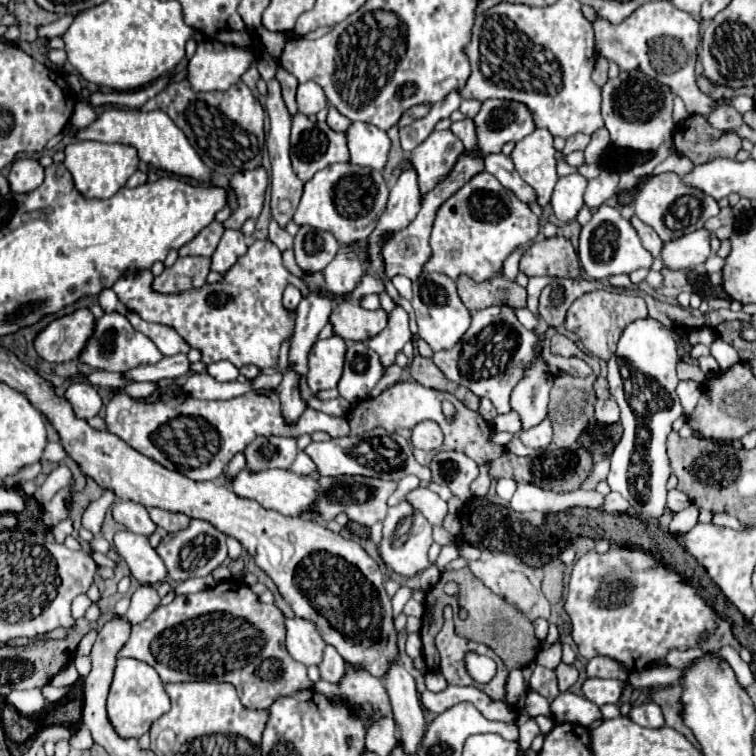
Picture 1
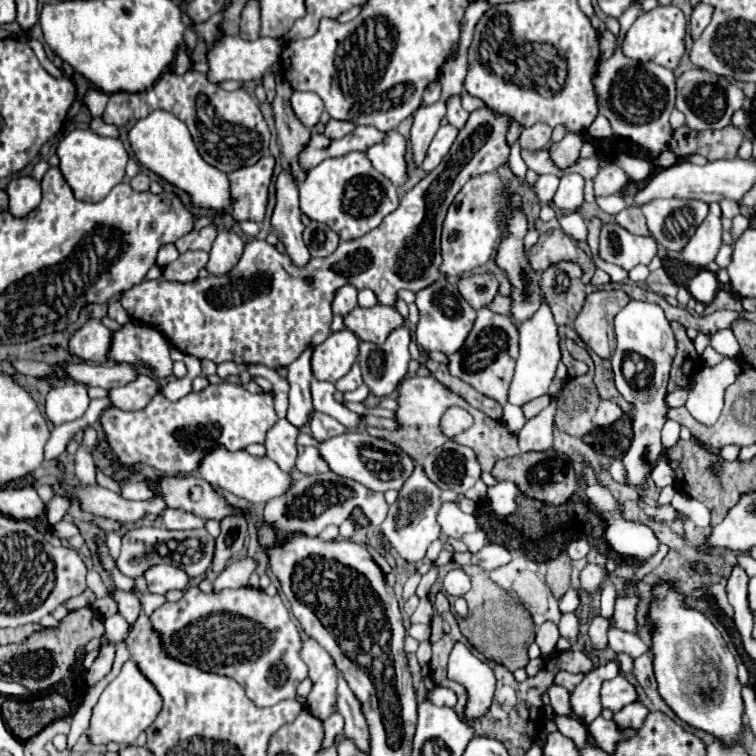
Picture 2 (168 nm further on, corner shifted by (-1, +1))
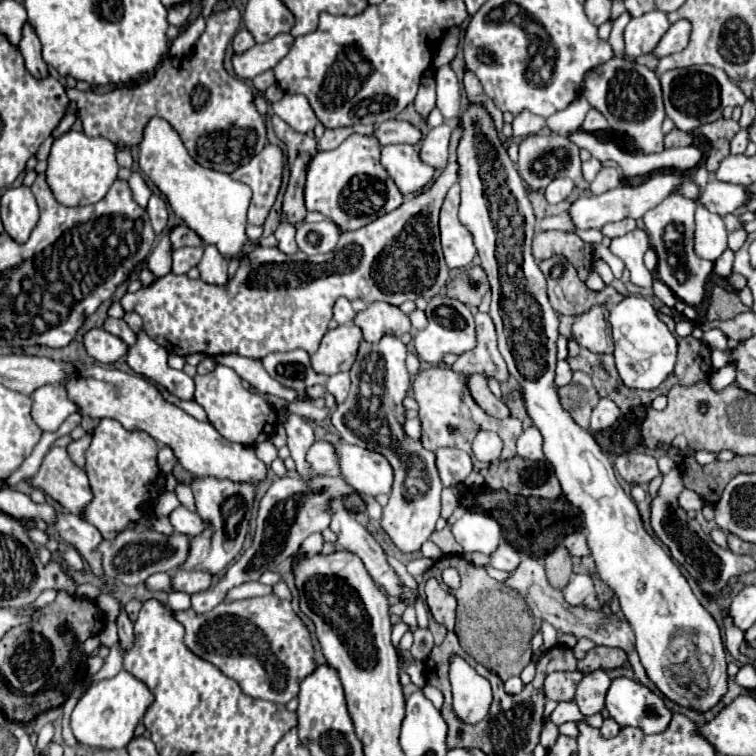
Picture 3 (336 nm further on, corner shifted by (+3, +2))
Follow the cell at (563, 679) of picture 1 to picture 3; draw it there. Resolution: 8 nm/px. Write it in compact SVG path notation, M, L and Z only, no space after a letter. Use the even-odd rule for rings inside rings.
M580 671L574 673L550 673L544 683L544 691L548 699L554 701L572 701L576 685L584 675Z

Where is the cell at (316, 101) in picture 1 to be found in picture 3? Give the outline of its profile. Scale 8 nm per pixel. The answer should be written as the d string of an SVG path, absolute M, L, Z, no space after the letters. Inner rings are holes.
M286 93L280 101L268 103L268 114L278 115L280 119L284 119L294 131L300 133L308 133L314 129L314 125L318 123L308 99L304 95L294 95L294 93Z

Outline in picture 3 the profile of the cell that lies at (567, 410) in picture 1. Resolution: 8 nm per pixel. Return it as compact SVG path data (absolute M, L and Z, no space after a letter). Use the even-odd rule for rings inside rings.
M574 371L572 381L564 389L560 389L558 395L560 395L562 407L572 415L572 419L582 429L588 429L590 427L590 413L600 399L590 375L584 371Z

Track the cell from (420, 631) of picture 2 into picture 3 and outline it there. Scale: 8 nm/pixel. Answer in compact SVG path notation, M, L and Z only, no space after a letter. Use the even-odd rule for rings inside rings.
M416 627L416 629L414 629L414 645L412 645L412 649L410 649L410 653L414 655L414 659L424 661L424 657L428 657L428 653L430 653L432 647L434 647L434 641L432 641L430 629Z

